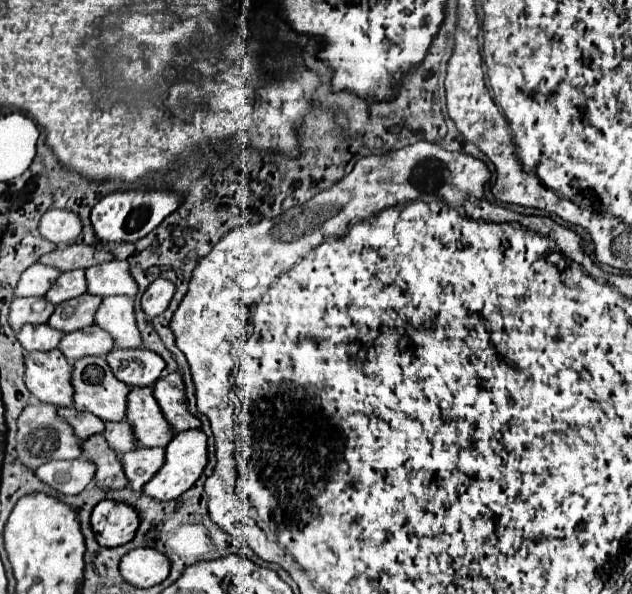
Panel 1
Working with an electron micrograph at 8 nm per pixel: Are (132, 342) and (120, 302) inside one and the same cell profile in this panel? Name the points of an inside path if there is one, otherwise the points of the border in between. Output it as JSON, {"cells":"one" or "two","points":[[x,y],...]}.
{"cells":"one","points":[[118,323]]}

